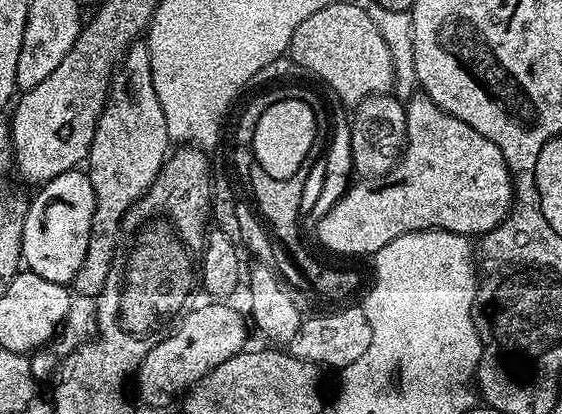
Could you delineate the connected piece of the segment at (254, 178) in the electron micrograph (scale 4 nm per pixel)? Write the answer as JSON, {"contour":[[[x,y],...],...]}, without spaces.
{"contour":[[[253,162],[251,165],[251,185],[250,195],[252,196],[253,206],[256,208],[257,214],[264,220],[265,226],[272,232],[273,238],[278,238],[278,243],[286,250],[286,254],[293,260],[295,266],[302,273],[305,282],[315,287],[320,294],[326,299],[346,299],[358,287],[358,275],[354,271],[333,271],[330,267],[325,267],[322,263],[317,263],[308,252],[302,248],[302,235],[298,232],[298,219],[303,218],[303,213],[300,209],[300,197],[304,190],[305,181],[302,180],[302,175],[308,177],[309,171],[297,171],[292,173],[292,177],[287,179],[273,179],[268,177],[268,173],[264,173],[260,169],[258,163]]]}

